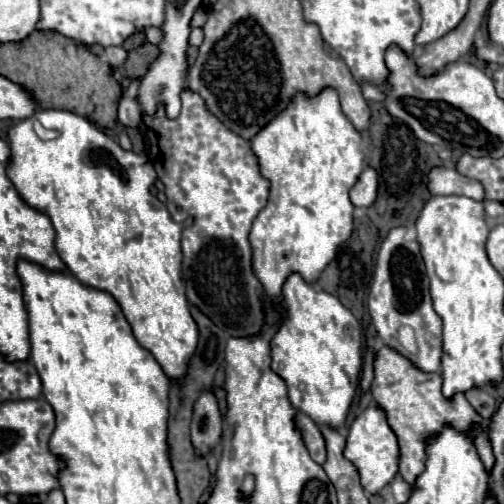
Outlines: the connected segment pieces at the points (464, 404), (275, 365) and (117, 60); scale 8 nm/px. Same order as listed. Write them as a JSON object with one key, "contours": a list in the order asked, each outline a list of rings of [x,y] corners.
{"contours":[[[[381,348],[375,358],[375,380],[371,386],[373,398],[387,412],[387,422],[399,440],[399,476],[413,488],[421,472],[425,470],[425,446],[431,438],[435,438],[445,426],[453,426],[457,432],[465,434],[473,440],[477,454],[487,472],[495,466],[495,454],[491,442],[487,438],[485,420],[473,410],[463,394],[455,394],[451,400],[445,400],[441,394],[441,376],[427,374],[415,368],[407,358],[397,354],[391,348]]],[[[299,274],[289,276],[283,286],[287,320],[271,340],[271,368],[285,380],[295,410],[309,416],[317,426],[339,430],[345,426],[361,372],[361,326],[355,316],[331,294],[303,282]]],[[[109,46],[109,48],[105,48],[105,60],[107,60],[111,66],[121,68],[123,62],[125,62],[125,58],[127,58],[127,52],[125,52],[121,46]]]]}

